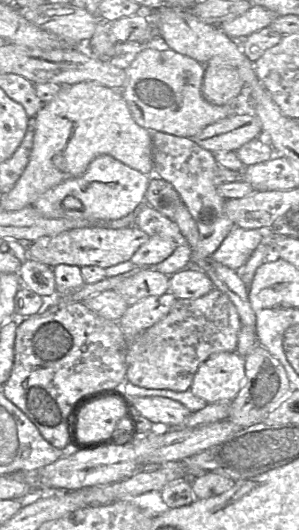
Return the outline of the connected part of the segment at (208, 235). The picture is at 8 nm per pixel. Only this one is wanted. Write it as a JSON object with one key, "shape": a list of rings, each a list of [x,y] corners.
{"shape":[[[157,131],[151,132],[151,136],[153,143],[154,176],[170,183],[175,188],[181,197],[183,204],[187,207],[189,213],[197,224],[199,242],[194,253],[191,251],[191,264],[201,261],[206,257],[211,257],[233,227],[236,226],[225,214],[224,204],[226,200],[217,192],[217,186],[219,185],[217,177],[218,163],[212,152],[201,148],[192,138],[177,137]]]}

